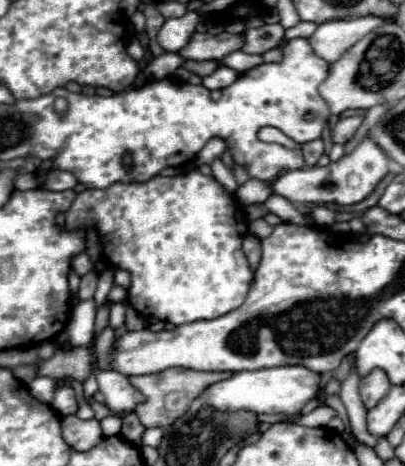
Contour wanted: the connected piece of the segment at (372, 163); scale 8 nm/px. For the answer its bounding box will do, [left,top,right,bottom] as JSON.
[237,138,389,206]

